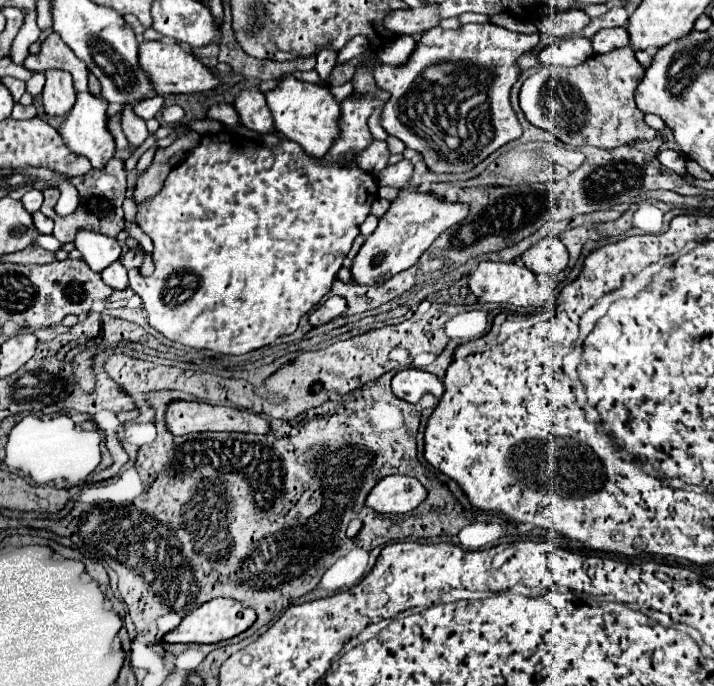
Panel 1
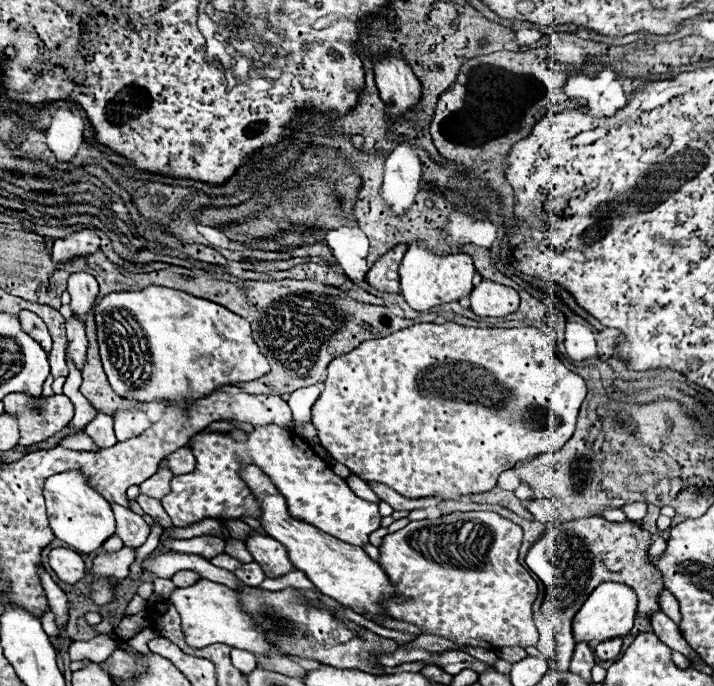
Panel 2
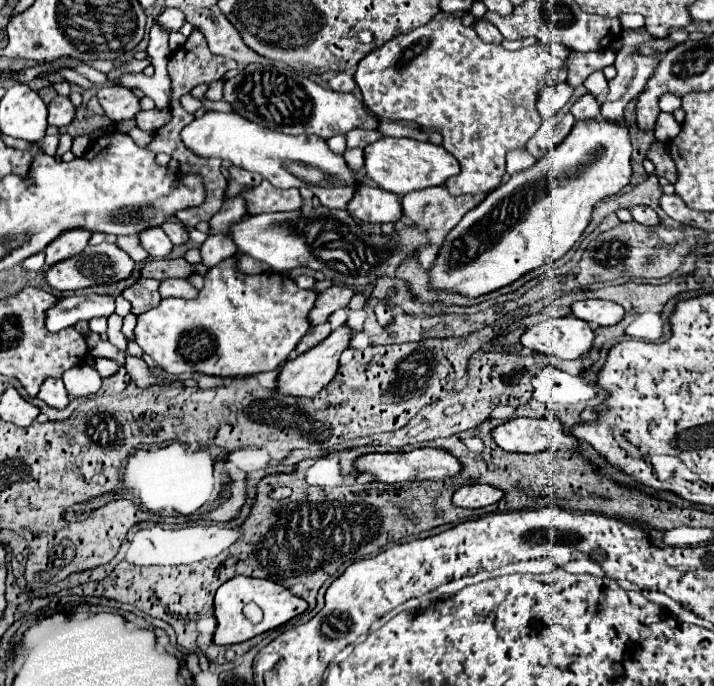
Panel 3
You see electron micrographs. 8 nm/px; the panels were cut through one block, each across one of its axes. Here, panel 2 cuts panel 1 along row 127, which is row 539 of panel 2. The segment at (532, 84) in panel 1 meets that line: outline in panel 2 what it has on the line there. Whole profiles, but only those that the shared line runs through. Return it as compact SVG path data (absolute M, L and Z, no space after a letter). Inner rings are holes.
M600 516L580 518L580 520L552 520L544 524L544 534L528 548L524 562L526 566L546 584L548 596L544 600L544 618L552 624L556 632L558 654L572 656L574 636L572 618L586 602L590 592L602 582L624 582L632 586L638 594L638 612L650 616L658 610L658 600L662 592L660 570L646 564L650 546L650 532L646 532L638 522L610 522Z

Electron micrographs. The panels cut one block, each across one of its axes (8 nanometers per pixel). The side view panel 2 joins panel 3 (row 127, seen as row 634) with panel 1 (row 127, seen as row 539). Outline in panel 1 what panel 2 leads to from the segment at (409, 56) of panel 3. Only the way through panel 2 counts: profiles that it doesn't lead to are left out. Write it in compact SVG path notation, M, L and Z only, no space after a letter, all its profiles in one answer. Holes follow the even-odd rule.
M464 24L458 30L432 28L422 34L404 68L372 68L374 80L392 96L382 110L382 126L388 134L398 136L408 148L418 150L432 172L466 172L490 156L496 148L522 134L522 126L510 106L510 90L518 80L516 58L540 42L540 32L520 34L496 24Z

